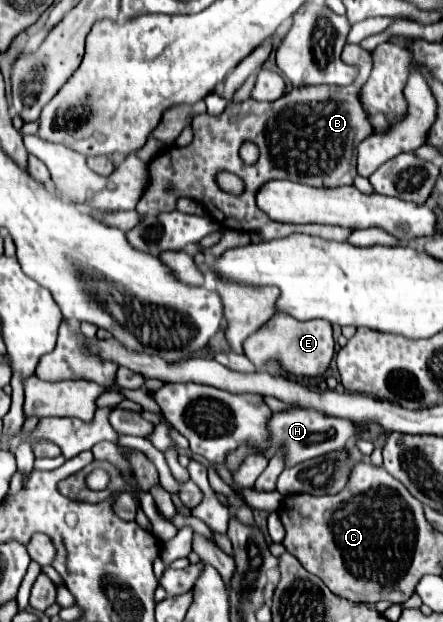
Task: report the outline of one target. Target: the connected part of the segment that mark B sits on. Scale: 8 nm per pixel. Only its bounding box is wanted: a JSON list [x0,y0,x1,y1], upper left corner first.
[136,45,372,241]

